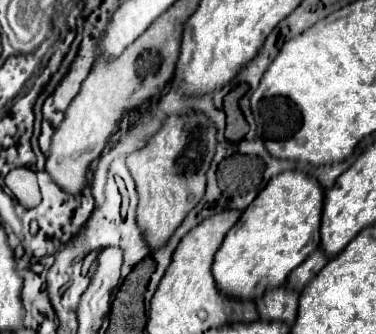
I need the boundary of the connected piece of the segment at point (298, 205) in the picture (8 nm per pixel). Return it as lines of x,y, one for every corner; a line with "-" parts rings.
282,172
280,176
272,178
264,188
264,192
260,192
260,196
256,196
256,200
244,210
244,214
228,232
228,236
224,238
224,244
214,256
212,274
220,292
232,298
258,300
264,292
282,286
288,274
294,268
298,268
320,244
322,200
324,200
324,192
318,186
318,182
302,172

